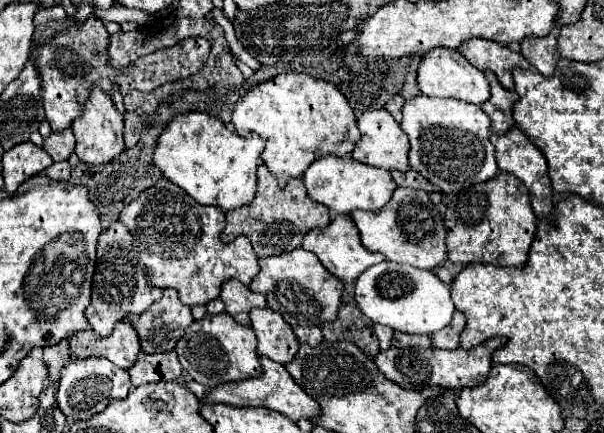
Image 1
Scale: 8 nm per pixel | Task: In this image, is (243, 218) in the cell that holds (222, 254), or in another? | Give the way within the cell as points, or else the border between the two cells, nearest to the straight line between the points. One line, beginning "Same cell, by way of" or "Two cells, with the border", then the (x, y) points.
Two cells, with the border (226, 214), (225, 227), (222, 233), (220, 233), (220, 239), (225, 244), (232, 244), (239, 236), (246, 236), (252, 244), (254, 253), (259, 258)

